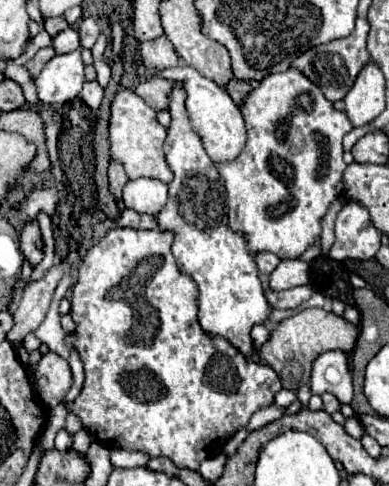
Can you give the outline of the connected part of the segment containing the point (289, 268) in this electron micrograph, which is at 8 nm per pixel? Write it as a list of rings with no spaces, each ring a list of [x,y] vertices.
[[[284,259],[270,275],[270,287],[276,291],[310,283],[310,263],[302,259]]]

